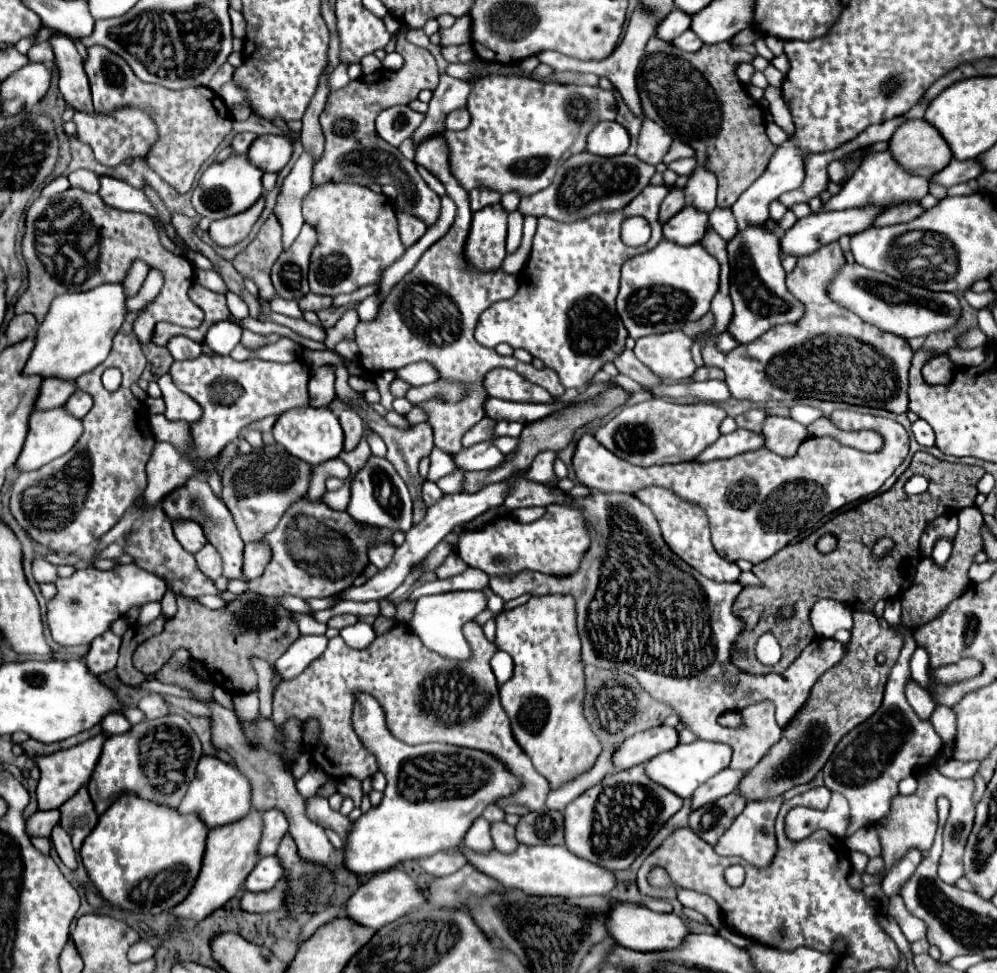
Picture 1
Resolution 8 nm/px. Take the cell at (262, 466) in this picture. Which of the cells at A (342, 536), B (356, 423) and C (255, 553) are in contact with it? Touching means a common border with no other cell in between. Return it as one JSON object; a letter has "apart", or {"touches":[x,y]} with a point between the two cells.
{"A":{"touches":[282,516]},"B":"apart","C":{"touches":[253,541]}}

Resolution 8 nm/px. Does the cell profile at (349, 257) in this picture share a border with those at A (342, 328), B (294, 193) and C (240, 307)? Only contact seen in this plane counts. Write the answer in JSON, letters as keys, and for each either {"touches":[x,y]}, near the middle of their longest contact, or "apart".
{"A":"apart","B":{"touches":[301,205]},"C":"apart"}

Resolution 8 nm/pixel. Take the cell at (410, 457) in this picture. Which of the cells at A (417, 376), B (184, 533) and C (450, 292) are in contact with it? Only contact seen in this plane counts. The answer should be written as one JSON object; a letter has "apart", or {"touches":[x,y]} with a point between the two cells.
{"A":"apart","B":"apart","C":{"touches":[432,432]}}

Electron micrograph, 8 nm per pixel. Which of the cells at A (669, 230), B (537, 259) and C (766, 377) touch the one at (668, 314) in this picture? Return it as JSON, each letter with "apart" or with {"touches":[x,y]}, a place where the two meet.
{"A":{"touches":[679,243]},"B":{"touches":[619,285]},"C":{"touches":[719,271]}}

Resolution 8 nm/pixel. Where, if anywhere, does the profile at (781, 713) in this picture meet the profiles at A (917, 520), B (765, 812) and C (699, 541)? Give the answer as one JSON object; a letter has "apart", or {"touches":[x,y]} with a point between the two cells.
{"A":{"touches":[741,634]},"B":"apart","C":{"touches":[673,551]}}

